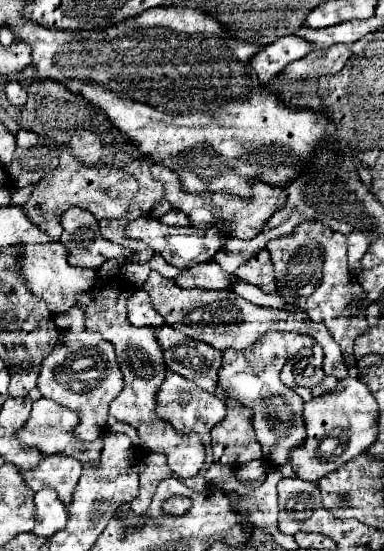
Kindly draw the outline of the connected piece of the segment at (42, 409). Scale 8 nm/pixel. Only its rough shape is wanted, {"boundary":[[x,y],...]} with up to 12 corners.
{"boundary":[[45,397],[17,437],[43,453],[99,465],[103,439],[79,441],[79,415]]}

